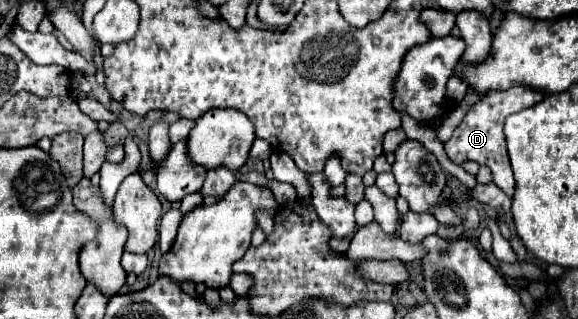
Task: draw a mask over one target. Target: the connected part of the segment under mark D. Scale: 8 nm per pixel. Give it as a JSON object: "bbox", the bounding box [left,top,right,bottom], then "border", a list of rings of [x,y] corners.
{"bbox":[447,86,543,198],"border":[[[513,86],[507,92],[489,92],[487,96],[481,98],[481,102],[465,114],[463,122],[455,128],[453,136],[447,140],[447,156],[461,164],[463,160],[475,160],[477,164],[485,164],[491,168],[493,172],[493,182],[495,186],[499,186],[509,198],[513,198],[515,194],[515,180],[513,180],[513,172],[509,166],[509,156],[507,156],[507,144],[505,144],[505,134],[503,134],[503,122],[509,114],[519,112],[523,108],[531,108],[533,104],[543,100],[543,92],[535,92],[531,88],[525,86]]]}

